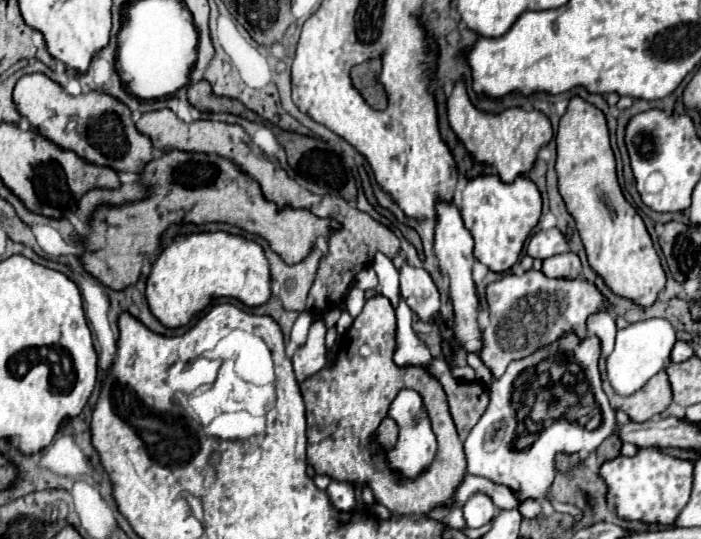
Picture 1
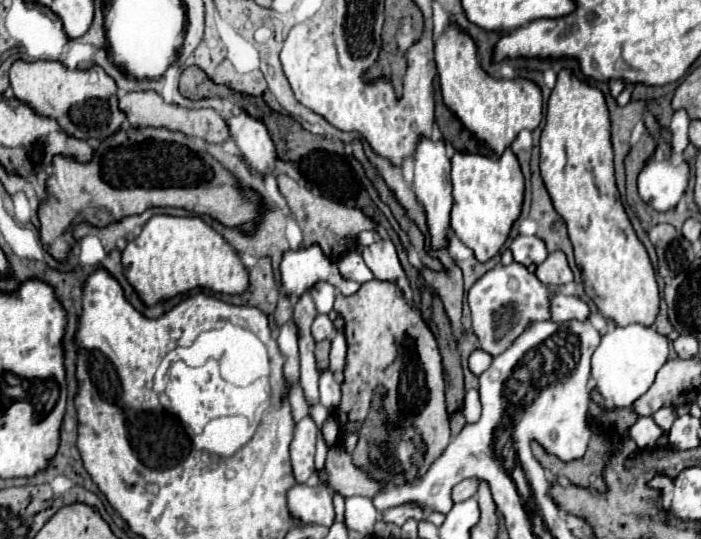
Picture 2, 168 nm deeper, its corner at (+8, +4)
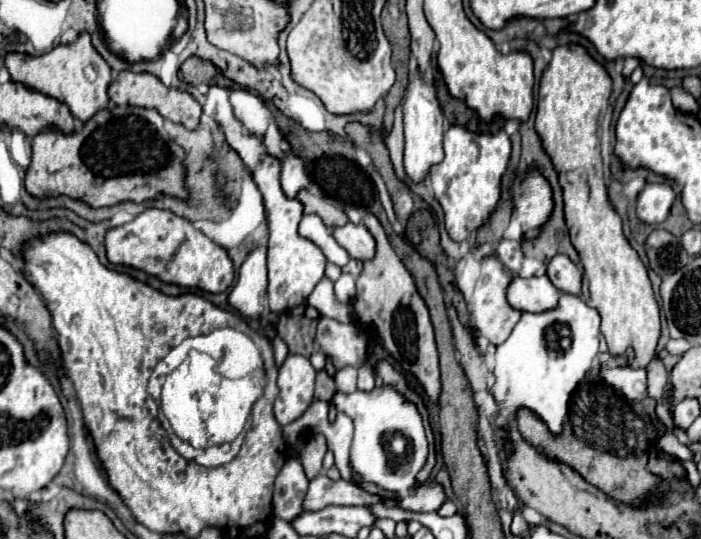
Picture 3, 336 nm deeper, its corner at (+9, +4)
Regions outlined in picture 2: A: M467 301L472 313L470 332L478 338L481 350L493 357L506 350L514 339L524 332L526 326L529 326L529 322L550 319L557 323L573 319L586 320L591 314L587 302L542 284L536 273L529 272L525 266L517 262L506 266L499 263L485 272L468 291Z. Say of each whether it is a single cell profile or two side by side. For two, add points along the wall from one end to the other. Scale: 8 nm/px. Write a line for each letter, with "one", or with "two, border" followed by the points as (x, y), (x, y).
A: two, border (552, 288), (548, 294), (551, 318)

